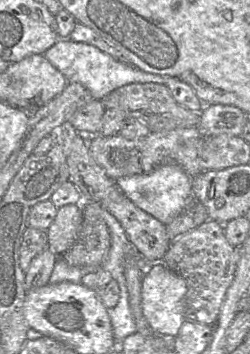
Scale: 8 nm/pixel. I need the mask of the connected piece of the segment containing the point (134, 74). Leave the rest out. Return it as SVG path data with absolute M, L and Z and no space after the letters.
M58 37L56 43L43 55L52 66L64 75L68 83L80 83L91 93L94 100L102 100L117 88L131 83L152 82L166 86L169 78L141 71L127 63L116 60L93 45L74 42L69 38Z

